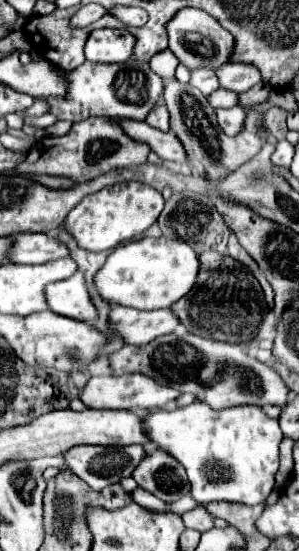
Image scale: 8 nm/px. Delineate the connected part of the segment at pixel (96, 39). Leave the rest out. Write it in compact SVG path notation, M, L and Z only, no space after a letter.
M96 29L90 33L84 55L92 63L122 63L130 59L134 37L120 29Z

